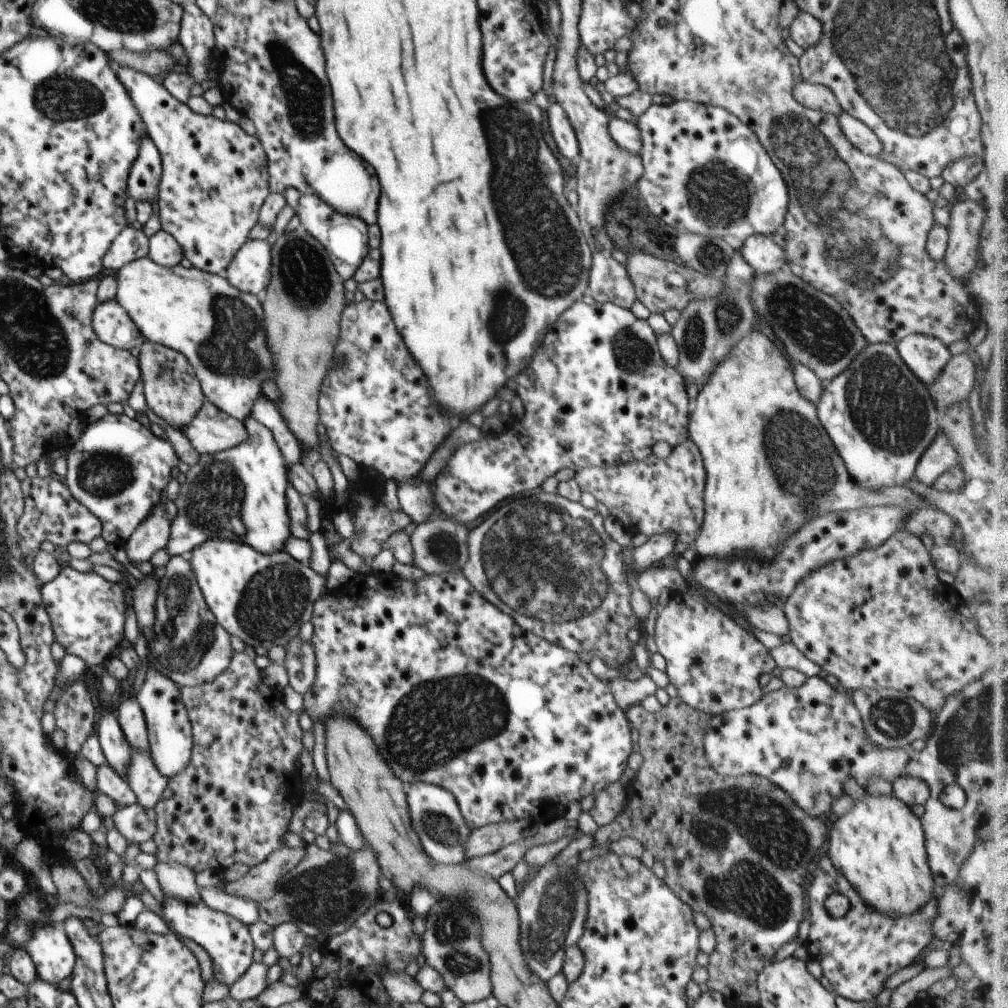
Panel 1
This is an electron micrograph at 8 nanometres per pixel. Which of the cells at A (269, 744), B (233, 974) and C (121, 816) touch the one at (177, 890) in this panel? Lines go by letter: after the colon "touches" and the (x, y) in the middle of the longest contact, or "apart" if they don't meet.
A: touches (178, 863)
B: touches (183, 901)
C: apart

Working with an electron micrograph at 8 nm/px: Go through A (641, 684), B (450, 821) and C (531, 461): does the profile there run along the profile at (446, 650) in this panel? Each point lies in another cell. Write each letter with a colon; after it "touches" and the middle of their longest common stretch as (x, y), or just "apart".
A: touches (614, 700)
B: touches (449, 793)
C: apart

